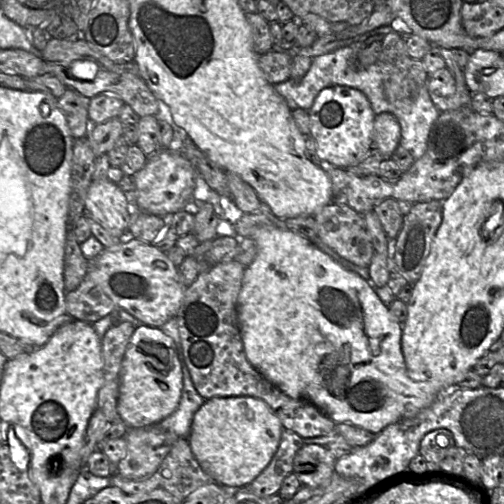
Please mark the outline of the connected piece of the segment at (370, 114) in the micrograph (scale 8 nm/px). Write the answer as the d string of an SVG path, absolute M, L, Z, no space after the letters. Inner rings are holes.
M331 86L320 91L310 110L310 135L315 139L317 154L337 168L359 164L373 142L375 113L368 98L348 86Z

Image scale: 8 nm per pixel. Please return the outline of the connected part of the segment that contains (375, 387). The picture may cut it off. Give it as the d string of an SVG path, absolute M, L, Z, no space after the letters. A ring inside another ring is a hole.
M265 225L259 227L249 238L256 243L257 255L244 272L237 301L237 320L246 358L265 379L289 397L313 403L335 423L351 423L376 435L388 425L414 417L433 403L442 391L440 383L438 381L414 381L409 377L402 351L403 324L400 324L389 308L383 304L375 293L375 287L355 272L334 261L309 239L288 229Z

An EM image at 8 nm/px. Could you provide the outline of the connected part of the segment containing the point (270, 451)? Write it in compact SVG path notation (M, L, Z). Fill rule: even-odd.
M252 396L213 397L195 412L188 436L193 455L216 483L237 490L248 486L270 463L283 431L275 412Z

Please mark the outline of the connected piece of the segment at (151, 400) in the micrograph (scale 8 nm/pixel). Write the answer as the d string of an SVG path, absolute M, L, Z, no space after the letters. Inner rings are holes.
M140 324L128 343L122 361L117 411L128 428L157 424L178 407L183 373L174 340L159 327Z

